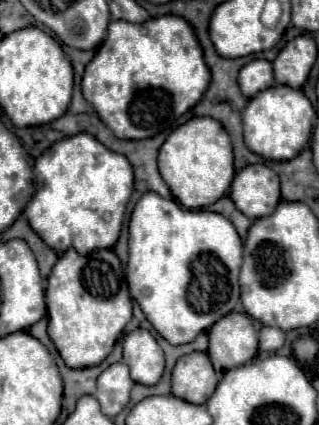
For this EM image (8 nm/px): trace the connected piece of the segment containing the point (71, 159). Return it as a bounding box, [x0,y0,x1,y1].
[25,133,133,255]

